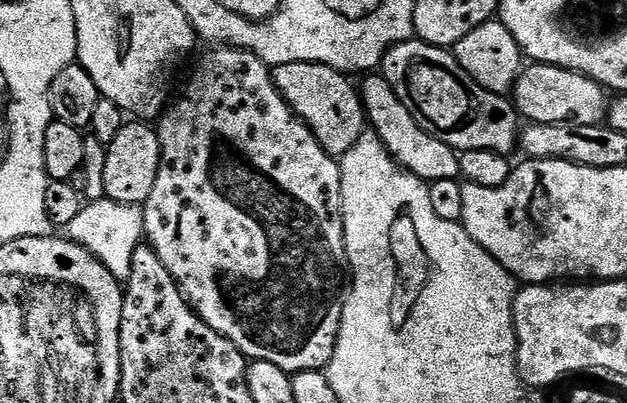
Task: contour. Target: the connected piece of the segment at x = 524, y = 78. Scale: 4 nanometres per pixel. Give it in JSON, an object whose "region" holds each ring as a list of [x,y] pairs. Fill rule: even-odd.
{"region":[[[539,63],[521,68],[520,77],[512,87],[510,100],[515,105],[517,114],[533,125],[567,121],[575,121],[578,125],[598,125],[607,118],[610,104],[609,94],[598,82],[557,65]]]}

